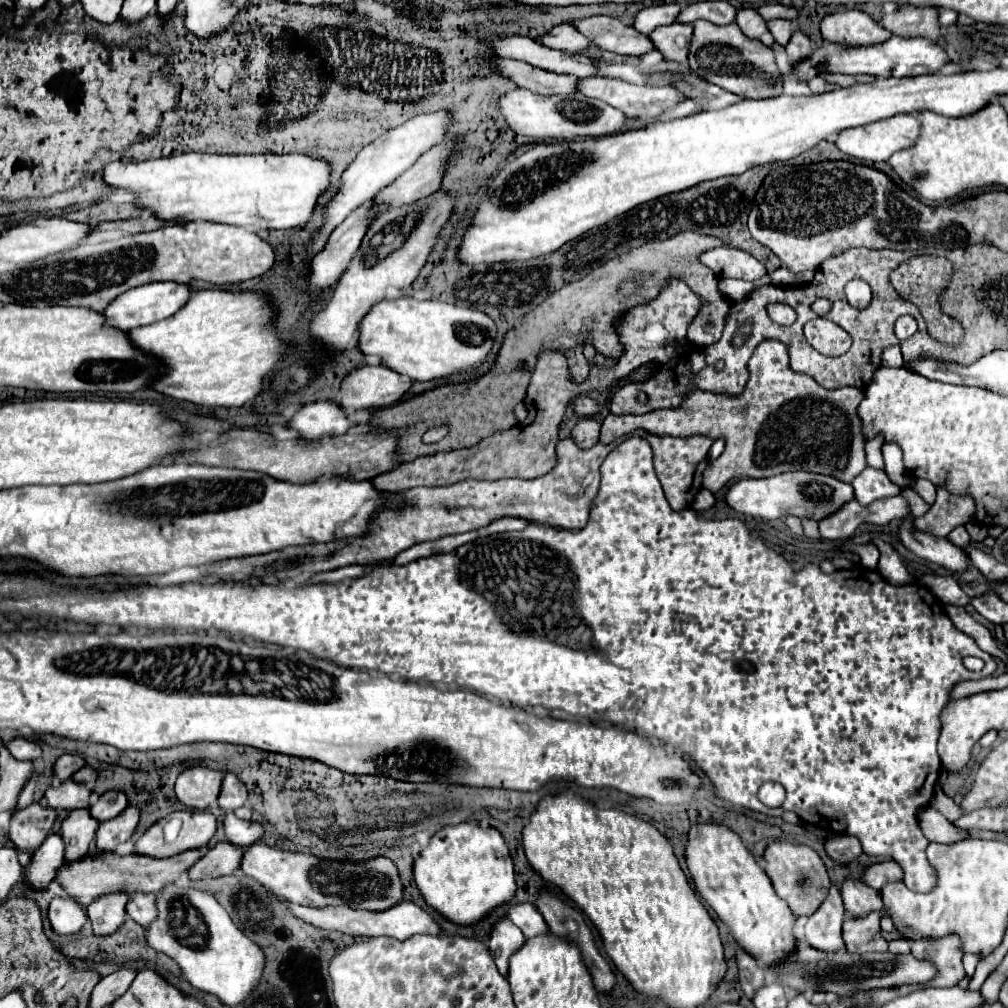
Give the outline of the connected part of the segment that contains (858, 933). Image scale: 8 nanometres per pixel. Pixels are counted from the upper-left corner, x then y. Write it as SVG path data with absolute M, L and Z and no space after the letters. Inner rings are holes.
M879 912L865 918L847 918L843 922L843 942L849 952L885 952L887 940L881 936Z

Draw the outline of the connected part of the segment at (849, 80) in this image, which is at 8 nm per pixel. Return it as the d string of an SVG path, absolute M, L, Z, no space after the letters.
M821 74L827 82L831 84L837 84L837 86L851 86L851 84L857 84L857 82L873 82L875 78L873 76L847 76L847 74Z

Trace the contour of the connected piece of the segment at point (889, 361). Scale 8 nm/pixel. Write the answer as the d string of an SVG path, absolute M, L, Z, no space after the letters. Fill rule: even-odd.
M891 346L883 352L881 365L890 368L899 368L903 366L903 357L899 346Z

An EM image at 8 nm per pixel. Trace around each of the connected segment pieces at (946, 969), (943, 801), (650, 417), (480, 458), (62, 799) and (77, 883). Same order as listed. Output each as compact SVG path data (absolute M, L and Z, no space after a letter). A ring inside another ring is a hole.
M945 936L941 940L913 940L911 942L911 954L917 960L927 960L931 964L935 964L935 968L939 968L939 972L935 972L935 976L923 984L907 984L907 988L919 990L923 986L955 986L963 976L963 950L961 950L961 942L957 936Z
M937 784L937 788L935 788L935 796L931 798L931 806L933 806L935 810L939 810L947 820L957 820L957 818L961 816L959 806L957 806L949 796L943 794L943 790L941 790L939 784Z
M763 340L749 358L747 364L749 382L741 396L719 396L709 394L695 388L690 394L685 394L683 402L677 408L653 410L643 416L615 416L607 414L601 426L601 444L611 444L617 438L631 434L633 430L645 430L657 436L693 436L705 434L713 440L725 438L725 452L721 458L713 460L703 472L703 488L711 492L719 492L731 478L765 478L791 470L807 470L815 474L835 476L841 482L851 482L857 474L863 472L865 464L865 436L861 434L861 420L857 416L859 400L863 400L865 390L854 386L843 386L835 390L827 390L819 386L811 376L797 374L789 366L789 350L787 344L779 340ZM763 428L763 446L759 446L759 464L755 462L757 440Z
M553 352L553 360L537 362L537 368L533 372L525 396L527 418L521 424L503 432L495 432L471 448L417 456L411 462L399 464L391 472L375 476L371 482L375 484L375 488L385 492L401 492L415 486L447 486L465 478L479 478L479 480L539 478L557 464L555 456L555 444L559 438L557 426L567 410L567 404L579 392L581 392L579 386L569 378L567 358L561 352Z
M73 780L61 782L57 788L49 786L45 790L47 806L55 810L75 810L75 808L87 808L89 806L91 790L83 784L77 784Z
M187 850L179 856L171 856L167 860L155 860L151 856L139 856L139 854L129 854L129 856L119 856L115 852L97 852L91 854L87 852L87 856L83 860L79 860L72 864L64 862L59 866L59 872L55 876L55 882L63 888L65 894L77 898L81 904L91 904L95 898L109 894L109 892L159 892L159 888L163 888L165 884L173 884L177 882L183 874L187 874L187 870L203 856L203 850Z

